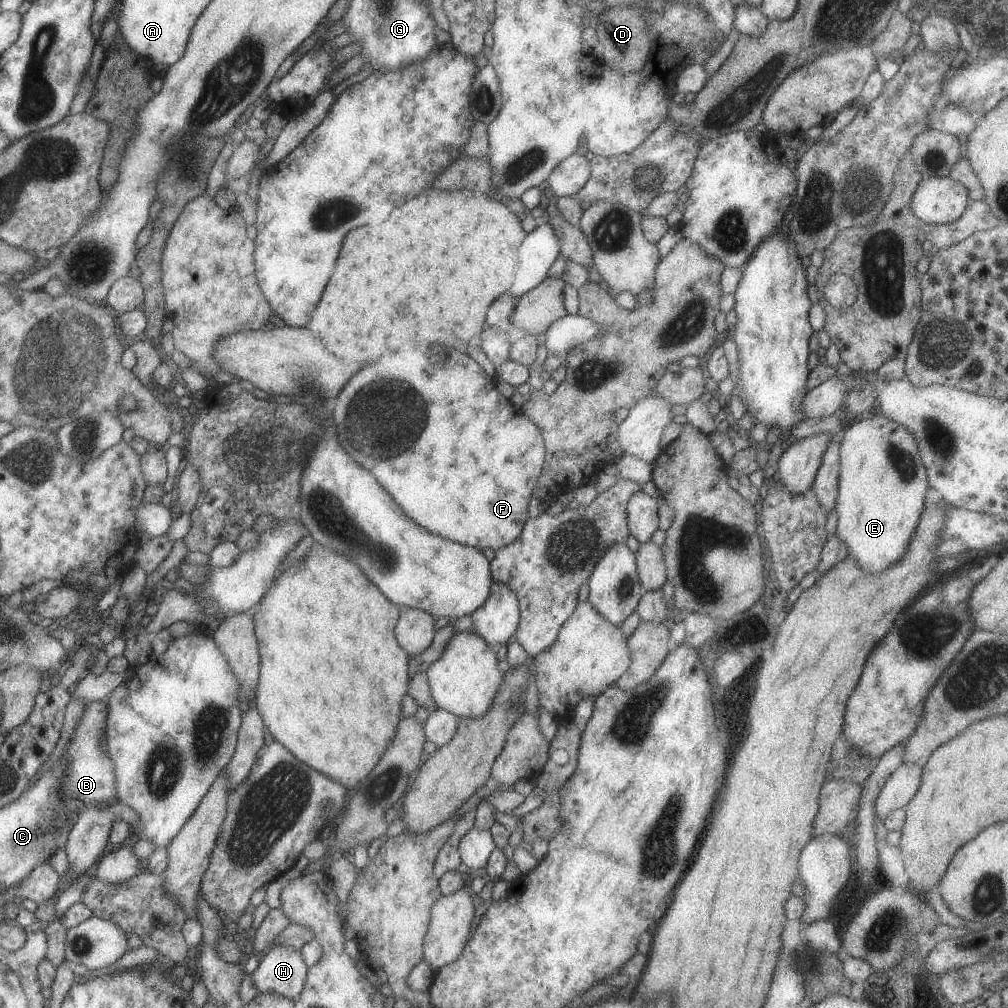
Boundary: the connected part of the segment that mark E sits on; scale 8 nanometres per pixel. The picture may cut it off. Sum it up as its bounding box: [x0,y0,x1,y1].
[837,413,930,573]

